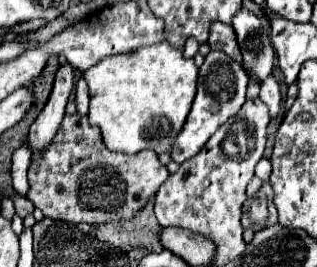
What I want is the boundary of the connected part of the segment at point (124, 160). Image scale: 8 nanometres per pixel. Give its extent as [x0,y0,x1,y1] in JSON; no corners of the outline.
[28,115,168,225]

